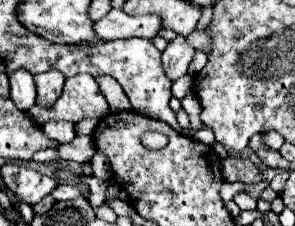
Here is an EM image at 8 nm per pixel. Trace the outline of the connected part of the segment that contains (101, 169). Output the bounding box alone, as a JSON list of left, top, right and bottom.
[91,150,113,182]

